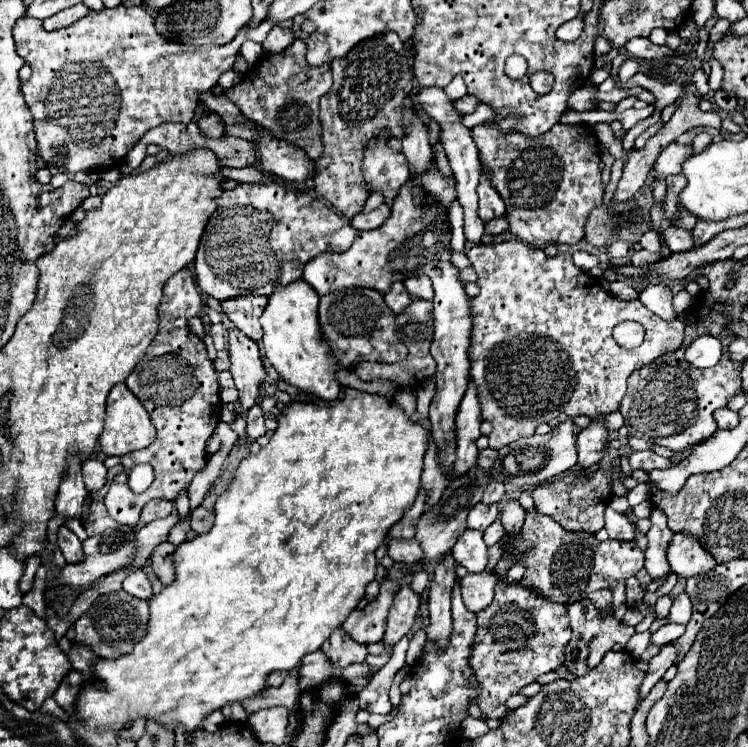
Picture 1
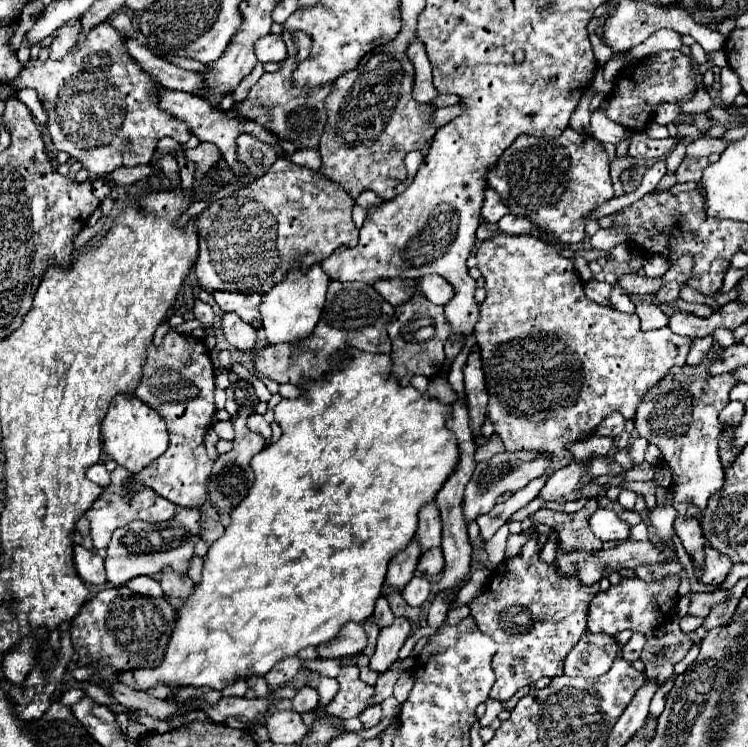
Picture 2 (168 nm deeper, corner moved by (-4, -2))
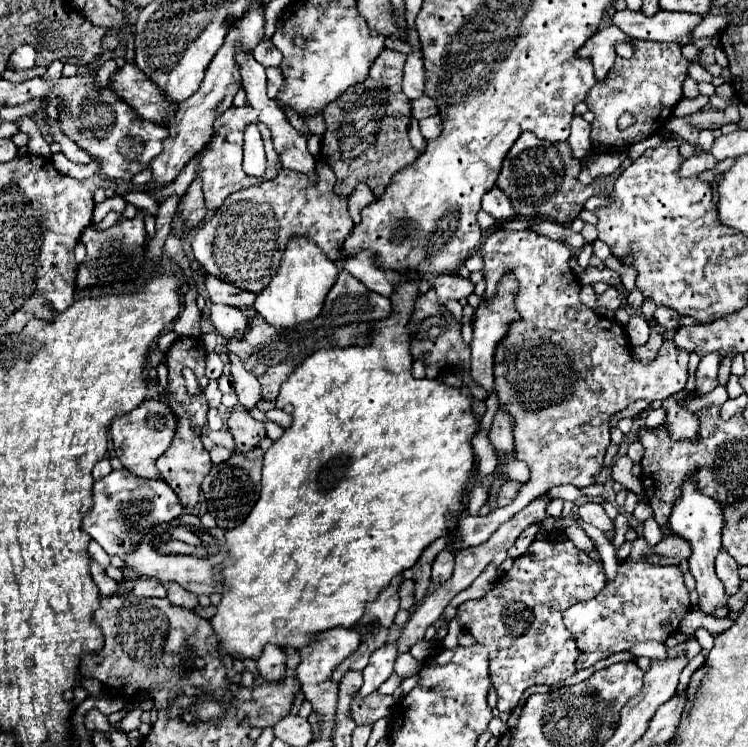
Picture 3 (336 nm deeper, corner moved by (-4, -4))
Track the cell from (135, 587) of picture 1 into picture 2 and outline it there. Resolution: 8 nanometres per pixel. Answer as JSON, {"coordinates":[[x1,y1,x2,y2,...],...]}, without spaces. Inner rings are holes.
{"coordinates":[[138,576,138,578,132,578,130,582,126,582,126,586,130,590,134,590,136,594,142,594,142,596,150,596,150,598,160,598,164,596,162,594,162,588,160,588,160,582,152,576]]}

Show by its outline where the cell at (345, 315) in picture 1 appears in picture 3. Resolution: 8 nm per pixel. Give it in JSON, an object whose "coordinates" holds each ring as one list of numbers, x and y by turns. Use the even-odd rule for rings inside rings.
{"coordinates":[[342,270,338,274,336,284,328,292,324,308,318,318,310,320,308,324,300,324,300,328,280,330,272,328,262,316,256,316,250,320,248,332,240,340,228,340,226,348,242,360,248,372,258,376,262,384,262,398,274,402,282,382,286,382,288,376,296,370,296,366,300,366,306,358,328,346,340,346,340,348,368,346,374,326,386,320,390,314,392,314,390,298,370,292,368,288,364,288,364,284,360,284,360,280]]}

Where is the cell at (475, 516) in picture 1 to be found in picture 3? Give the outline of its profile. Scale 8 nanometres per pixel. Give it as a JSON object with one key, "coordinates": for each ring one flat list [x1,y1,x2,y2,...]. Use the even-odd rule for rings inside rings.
{"coordinates":[[496,230,482,244,482,260,484,260,484,282,486,294,484,300,490,302,498,284,504,276,516,276,520,288,516,292,514,304,520,314,520,320,508,326,506,336,498,342,494,352,494,390,498,394,500,408,508,410,514,420,514,452,516,458,530,466,530,480,522,484,514,502,504,508,492,510,488,516,470,516,464,514,460,518,460,536,464,534,464,548,484,544,504,522,508,522,516,512,528,506,536,496,548,492,554,486,572,484,578,488,594,484,594,476,602,468,604,452,610,446,610,428,608,420,614,412,624,410,636,400,658,402,666,396,680,392,688,378,688,350,676,348,670,338,664,338,658,356,650,362,642,362,634,356,632,346,626,338,624,326,616,320,604,318,590,308,580,308,580,282,572,268,568,266,570,248,558,240,544,238,532,230],[574,306,578,310,576,320,566,320,566,308]]}

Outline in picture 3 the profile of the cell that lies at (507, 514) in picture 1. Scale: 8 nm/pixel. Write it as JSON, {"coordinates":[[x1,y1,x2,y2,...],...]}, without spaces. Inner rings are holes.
{"coordinates":[[534,540,528,552,514,560,512,568,494,582,494,588,486,596,482,596,480,600,468,600,458,608,458,620,464,630,468,630,472,636,488,636,486,644,490,646,490,680,498,694,496,708,500,712,514,710,526,688,534,684,554,686,576,674,576,660,580,656,580,650,572,634,564,626,562,614,576,602,592,600,604,586,606,578,602,564,580,552,570,540]]}

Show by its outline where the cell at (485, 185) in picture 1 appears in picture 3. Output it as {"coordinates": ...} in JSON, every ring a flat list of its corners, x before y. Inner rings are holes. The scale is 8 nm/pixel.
{"coordinates":[[494,186,490,192,484,194,484,198,482,198,482,210,486,214,490,214,498,222,506,222,506,220,510,220,514,216,514,210,510,206,508,196,498,186]]}

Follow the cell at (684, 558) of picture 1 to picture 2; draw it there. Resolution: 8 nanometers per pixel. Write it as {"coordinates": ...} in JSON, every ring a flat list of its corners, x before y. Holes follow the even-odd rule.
{"coordinates":[[710,546,706,548,706,560,704,560,704,566,702,568,696,568,696,578,702,582,702,584,710,584,710,586,720,586,726,576,730,574,732,570,732,560,724,554,720,554,718,550,712,550]]}

